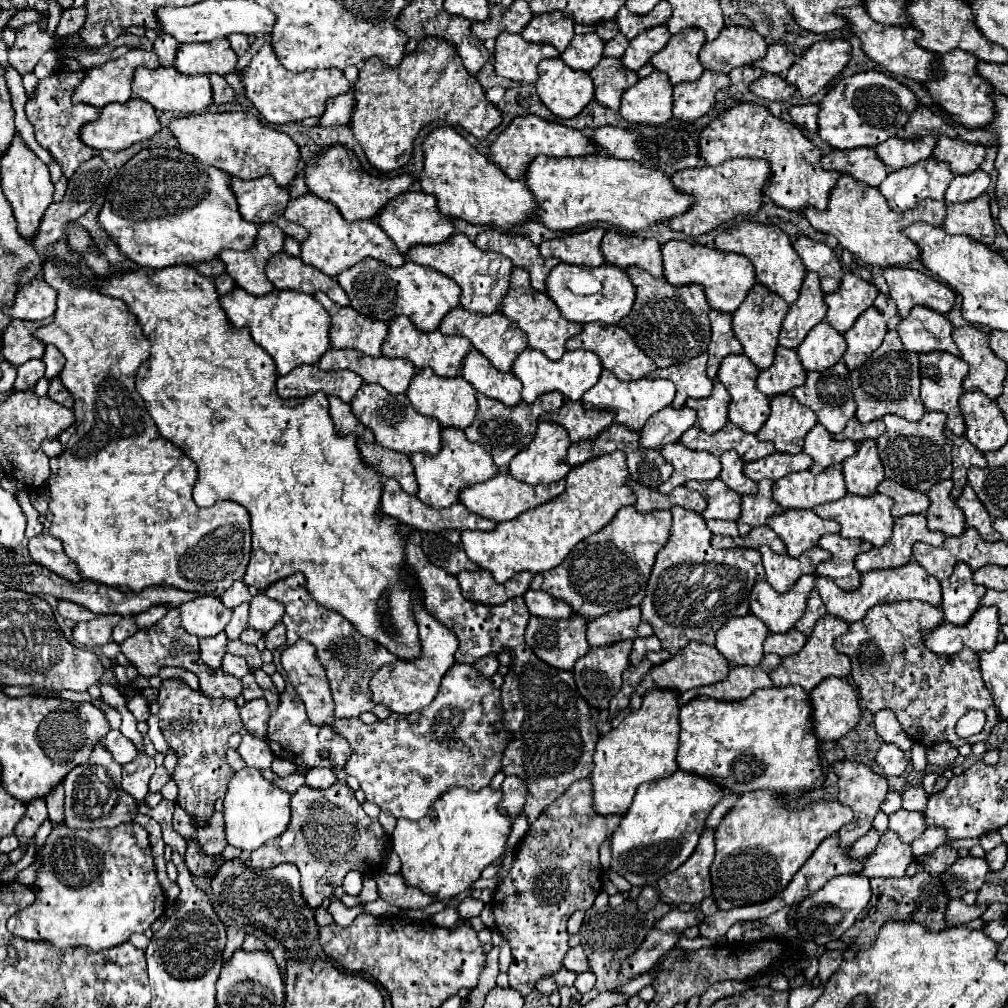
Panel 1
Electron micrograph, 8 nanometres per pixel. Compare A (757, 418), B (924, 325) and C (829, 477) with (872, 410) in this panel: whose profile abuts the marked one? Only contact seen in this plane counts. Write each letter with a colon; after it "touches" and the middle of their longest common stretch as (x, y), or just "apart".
A: apart
B: touches (903, 345)
C: apart

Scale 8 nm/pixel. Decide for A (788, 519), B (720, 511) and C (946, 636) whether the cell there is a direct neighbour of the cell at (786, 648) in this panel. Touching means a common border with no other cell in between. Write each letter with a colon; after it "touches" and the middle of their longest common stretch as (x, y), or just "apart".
A: apart
B: apart
C: apart

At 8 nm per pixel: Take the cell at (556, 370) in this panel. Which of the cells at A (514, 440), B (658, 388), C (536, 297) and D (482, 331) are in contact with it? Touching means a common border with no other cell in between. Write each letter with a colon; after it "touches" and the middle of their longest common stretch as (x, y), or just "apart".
A: touches (529, 403)
B: touches (592, 386)
C: touches (546, 355)
D: touches (516, 357)

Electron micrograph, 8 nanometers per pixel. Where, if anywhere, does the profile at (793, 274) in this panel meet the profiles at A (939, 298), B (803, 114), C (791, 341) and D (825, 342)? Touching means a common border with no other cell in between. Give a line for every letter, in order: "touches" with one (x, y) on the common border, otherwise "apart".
A: apart
B: apart
C: touches (799, 289)
D: apart

